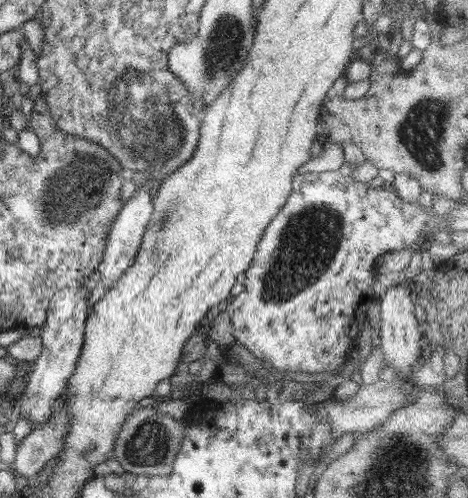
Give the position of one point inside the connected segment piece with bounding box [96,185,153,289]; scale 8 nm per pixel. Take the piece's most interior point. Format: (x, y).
(125, 238)

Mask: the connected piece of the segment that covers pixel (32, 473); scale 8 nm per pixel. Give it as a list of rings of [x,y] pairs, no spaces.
[[[58,399],[52,405],[50,418],[19,443],[12,465],[17,476],[22,475],[32,481],[52,458],[56,458],[63,449],[63,438],[69,429],[69,412],[65,401]]]

